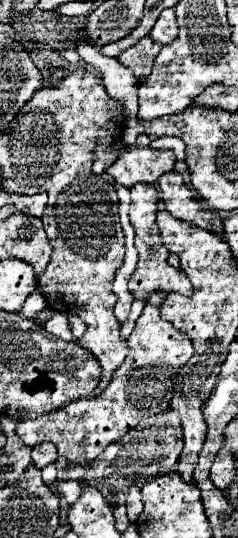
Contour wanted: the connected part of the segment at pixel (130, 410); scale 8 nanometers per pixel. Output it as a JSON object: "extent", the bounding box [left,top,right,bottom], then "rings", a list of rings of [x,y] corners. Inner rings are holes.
{"extent":[16,305,194,465],"rings":[[[146,305],[128,339],[128,347],[130,353],[124,365],[114,373],[102,397],[78,399],[56,413],[18,421],[16,433],[20,433],[20,439],[30,447],[50,441],[58,447],[58,455],[78,465],[90,465],[110,443],[122,439],[124,433],[134,429],[144,417],[166,411],[174,393],[174,379],[194,355],[192,341],[186,333],[162,319],[156,305]]]}

